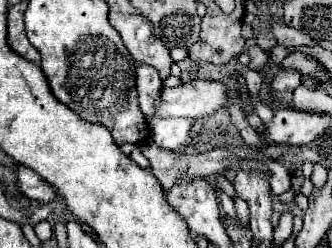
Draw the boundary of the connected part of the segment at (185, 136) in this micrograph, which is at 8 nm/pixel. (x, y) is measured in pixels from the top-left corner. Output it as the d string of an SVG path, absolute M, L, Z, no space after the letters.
M179 118L179 120L149 120L151 140L157 146L165 146L169 150L177 150L187 144L191 138L193 120Z

